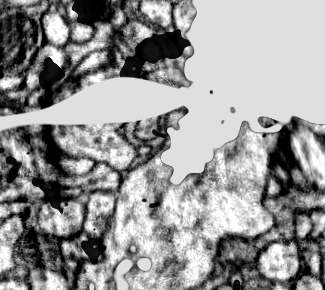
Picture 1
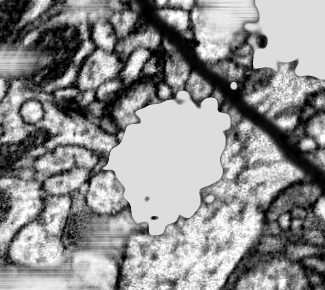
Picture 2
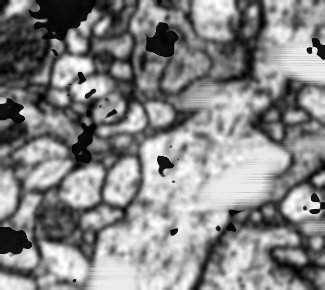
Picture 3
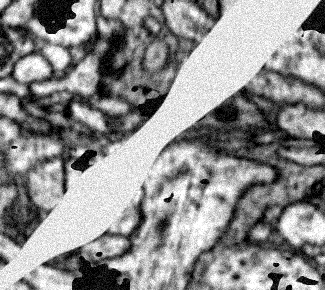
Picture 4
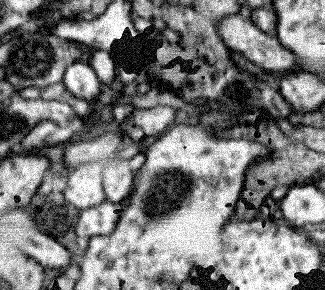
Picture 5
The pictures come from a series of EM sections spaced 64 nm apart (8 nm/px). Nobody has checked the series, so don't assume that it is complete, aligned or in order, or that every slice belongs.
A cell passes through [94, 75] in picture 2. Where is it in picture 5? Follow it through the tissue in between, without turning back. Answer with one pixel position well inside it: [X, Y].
[81, 80]

